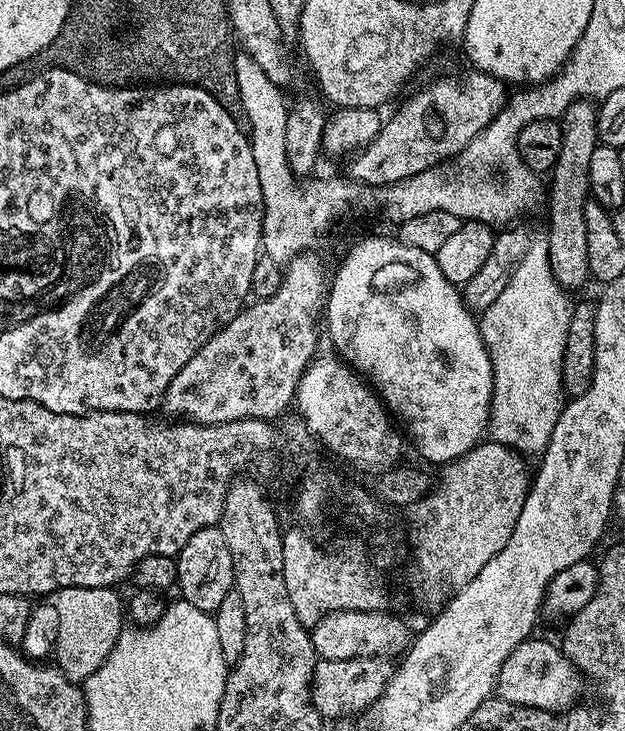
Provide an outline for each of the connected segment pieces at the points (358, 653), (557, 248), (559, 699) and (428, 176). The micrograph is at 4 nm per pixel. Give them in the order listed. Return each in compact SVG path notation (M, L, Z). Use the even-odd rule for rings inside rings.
M346 610L345 612L327 612L319 622L311 628L312 645L317 657L321 660L349 660L350 658L370 658L371 656L388 656L397 652L403 653L410 643L408 628L396 616L391 616L388 610L378 612L359 612Z
M578 99L565 110L563 116L558 120L562 130L562 144L558 150L558 156L552 167L550 179L552 185L548 188L548 257L550 258L550 270L554 278L560 283L560 287L565 290L580 288L584 283L589 283L588 263L586 262L586 216L584 207L590 199L588 190L588 170L590 168L590 158L594 155L594 150L598 143L596 138L596 109L597 105L591 99Z
M536 639L523 640L518 646L514 646L514 650L510 650L496 675L495 695L518 706L547 712L567 712L579 701L576 699L586 687L586 681L557 645L555 648L548 640Z
M247 55L236 56L236 77L240 87L240 101L246 118L252 121L250 139L252 141L252 153L254 154L254 166L258 166L258 186L262 186L262 202L264 203L264 230L262 233L262 252L269 256L277 266L283 266L294 259L299 252L307 252L313 247L316 236L320 236L343 212L351 208L381 208L384 216L393 222L399 222L406 218L418 218L429 208L447 210L454 214L461 222L477 220L489 226L504 226L509 223L508 216L520 216L528 212L536 204L536 180L537 173L528 171L526 162L522 162L520 151L516 145L518 134L527 124L534 122L532 116L536 112L544 112L544 104L548 104L548 112L552 112L552 88L548 92L534 92L530 89L523 92L517 100L509 99L501 112L464 148L458 156L461 172L440 172L441 170L429 170L419 172L410 178L402 178L393 184L387 184L381 188L372 188L368 184L358 184L351 178L344 180L316 180L308 178L301 182L292 175L290 166L286 162L286 118L290 111L289 101L284 101L281 89L257 64L249 61ZM492 172L504 172L500 177L492 176Z

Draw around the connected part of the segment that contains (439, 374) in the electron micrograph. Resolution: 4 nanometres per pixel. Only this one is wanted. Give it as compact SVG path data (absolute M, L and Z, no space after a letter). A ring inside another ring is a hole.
M368 236L365 240L358 241L345 254L340 269L331 277L326 301L326 336L327 339L328 336L332 339L332 344L336 347L335 355L349 368L355 368L365 381L370 382L376 395L383 400L385 408L398 424L400 419L399 427L404 427L416 439L416 448L422 459L429 460L435 466L443 466L466 454L485 439L488 431L488 407L492 405L492 363L488 358L477 317L465 306L461 289L451 284L442 274L442 270L438 270L438 262L433 253L406 246L399 238L392 237L391 240L388 236Z

